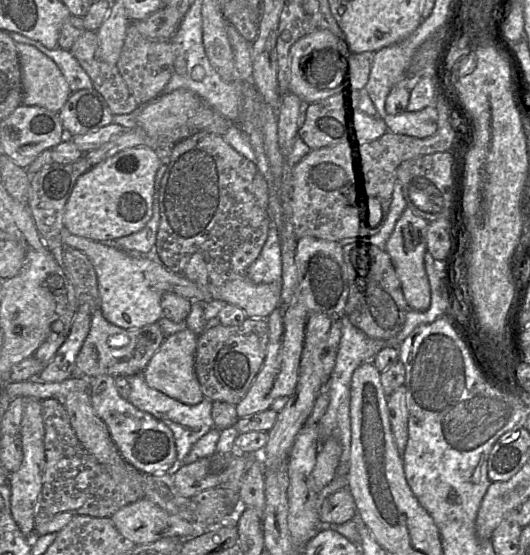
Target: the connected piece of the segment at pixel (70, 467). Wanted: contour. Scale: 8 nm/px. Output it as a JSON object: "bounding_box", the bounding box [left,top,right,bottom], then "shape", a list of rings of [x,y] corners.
{"bounding_box":[35,398,145,526],"shape":[[[55,398],[40,400],[44,424],[45,470],[42,489],[35,511],[35,526],[50,521],[56,514],[70,512],[73,515],[111,517],[120,508],[144,497],[145,475],[143,472],[114,471],[89,453],[77,438],[64,404]]]}

